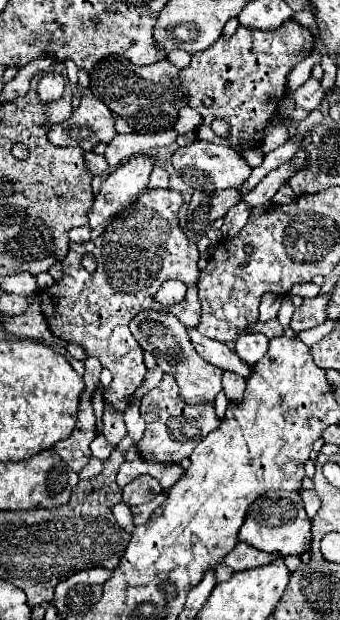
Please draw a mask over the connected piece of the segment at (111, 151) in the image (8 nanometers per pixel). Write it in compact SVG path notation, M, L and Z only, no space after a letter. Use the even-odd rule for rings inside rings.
M174 129L160 133L128 133L128 135L116 135L108 145L106 145L106 161L110 167L120 165L122 161L148 151L152 147L166 147L176 141L178 132Z

